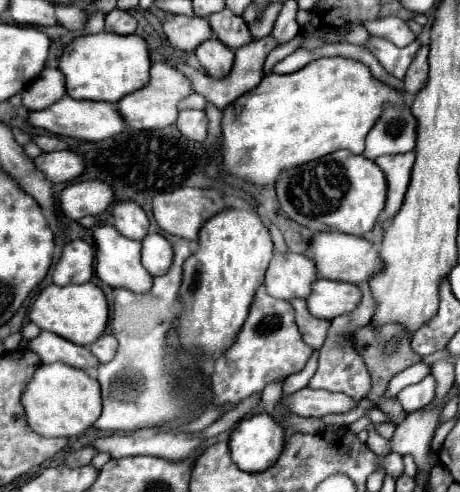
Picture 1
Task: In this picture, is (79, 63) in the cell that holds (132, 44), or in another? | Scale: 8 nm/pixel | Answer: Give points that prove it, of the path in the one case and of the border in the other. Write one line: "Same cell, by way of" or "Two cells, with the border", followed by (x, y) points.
Same cell, by way of (105, 54), (83, 63)

